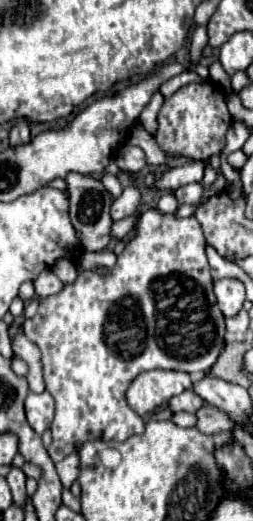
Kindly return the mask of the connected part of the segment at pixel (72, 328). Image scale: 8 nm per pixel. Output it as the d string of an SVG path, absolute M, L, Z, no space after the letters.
M148 209L144 211L134 227L134 235L132 239L126 243L124 251L118 255L116 265L106 273L100 275L96 271L84 271L78 275L78 279L72 285L66 285L60 293L46 297L40 301L38 313L32 319L24 321L24 333L30 341L34 341L40 351L42 351L42 365L44 365L44 381L46 381L46 389L48 393L54 397L56 403L56 417L52 421L52 435L54 441L48 447L48 455L54 463L62 461L68 453L76 451L78 445L86 443L86 441L126 441L132 435L140 435L144 431L144 421L142 417L138 417L126 403L126 389L130 387L130 383L136 379L138 373L148 371L148 369L172 369L172 371L184 371L184 373L204 373L210 371L212 365L216 363L218 355L224 349L224 335L226 335L226 325L224 325L224 315L220 313L220 309L216 307L216 297L212 291L212 277L210 277L210 267L206 261L206 241L202 235L202 227L196 221L196 217L176 217L170 213L160 213L158 209Z

